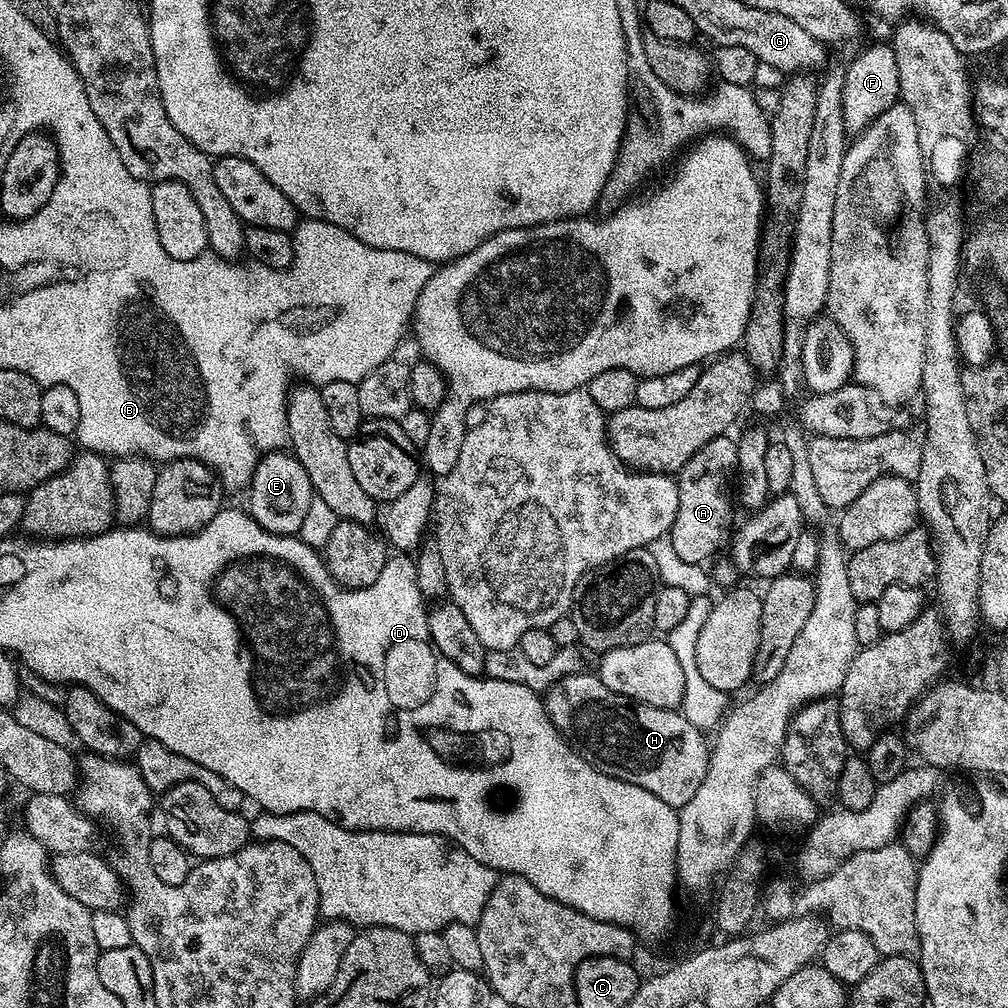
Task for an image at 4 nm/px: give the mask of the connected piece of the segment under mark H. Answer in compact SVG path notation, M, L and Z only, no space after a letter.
M576 672L573 676L564 676L556 680L543 693L544 709L554 722L561 736L590 766L594 766L602 774L610 774L614 778L622 778L634 786L642 786L642 790L650 790L654 798L662 798L666 806L679 809L694 798L698 786L702 786L702 778L706 778L708 769L709 741L704 741L705 733L696 728L680 710L671 708L655 708L626 698L622 694L614 694L610 686L600 681L599 675L587 676L584 672Z

